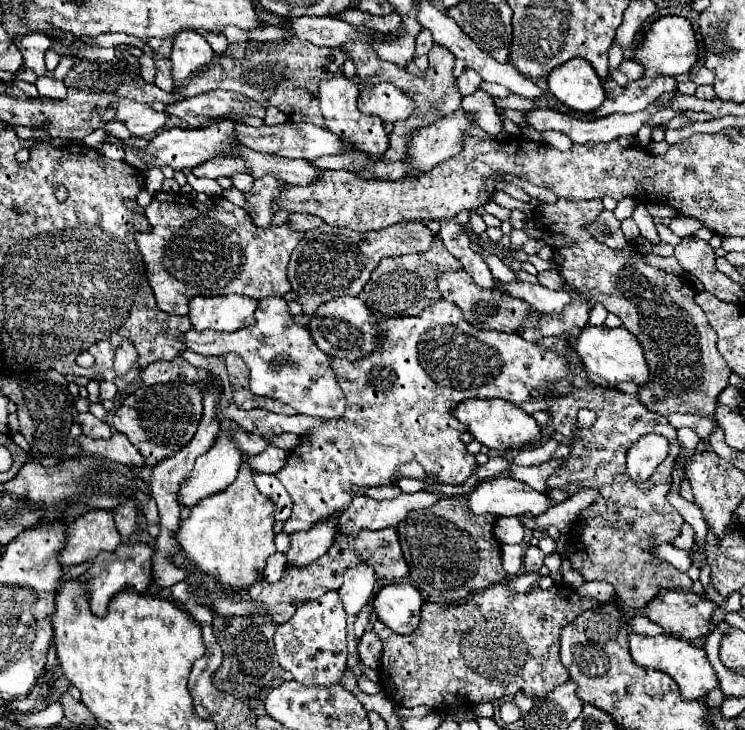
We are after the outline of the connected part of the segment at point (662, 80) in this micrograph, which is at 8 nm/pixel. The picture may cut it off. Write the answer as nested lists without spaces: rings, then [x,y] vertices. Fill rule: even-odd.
[[[669,76],[641,78],[627,88],[617,86],[615,82],[607,80],[605,82],[607,98],[605,98],[603,106],[597,112],[591,112],[587,116],[589,118],[601,118],[601,116],[607,116],[607,114],[613,114],[613,112],[619,112],[619,114],[641,112],[649,104],[653,104],[659,96],[663,96],[665,92],[673,92],[675,88],[677,88],[677,80],[669,78]]]

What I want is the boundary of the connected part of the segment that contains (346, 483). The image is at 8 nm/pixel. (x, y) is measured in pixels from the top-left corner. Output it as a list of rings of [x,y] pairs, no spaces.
[[[447,300],[435,302],[419,316],[379,320],[379,328],[383,342],[373,354],[355,362],[339,358],[331,360],[333,370],[339,372],[339,386],[347,396],[345,414],[301,436],[297,450],[291,450],[287,464],[277,472],[277,478],[293,500],[291,518],[283,526],[283,532],[287,534],[309,530],[321,520],[339,516],[349,508],[357,490],[393,484],[395,470],[413,460],[417,460],[427,474],[433,474],[439,484],[463,484],[479,464],[461,442],[465,426],[453,418],[453,408],[469,398],[501,398],[521,406],[533,398],[535,390],[547,388],[573,372],[567,356],[541,344],[527,342],[515,332],[501,334],[499,330],[475,328],[465,322],[461,310]]]

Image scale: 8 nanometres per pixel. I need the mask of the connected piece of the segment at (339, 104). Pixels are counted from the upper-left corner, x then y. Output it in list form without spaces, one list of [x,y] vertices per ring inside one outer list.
[[[337,72],[333,78],[329,78],[329,82],[321,82],[319,96],[321,96],[321,112],[325,116],[325,128],[331,130],[333,134],[339,134],[347,142],[353,142],[359,150],[381,158],[385,154],[385,150],[389,148],[389,136],[381,124],[381,118],[359,114],[361,112],[361,110],[357,110],[359,92],[361,92],[359,84],[341,72]]]

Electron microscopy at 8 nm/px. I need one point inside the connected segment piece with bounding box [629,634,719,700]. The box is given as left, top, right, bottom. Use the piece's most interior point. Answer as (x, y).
(688, 665)

